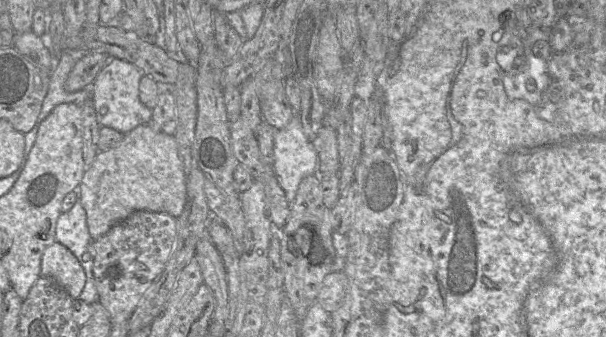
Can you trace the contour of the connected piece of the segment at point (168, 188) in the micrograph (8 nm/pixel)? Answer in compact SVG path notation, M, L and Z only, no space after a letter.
M150 123L139 125L124 135L113 148L99 151L88 167L78 188L80 200L86 212L88 231L95 241L105 235L115 224L135 211L147 210L179 217L187 202L186 176L178 153L174 135L156 130Z

